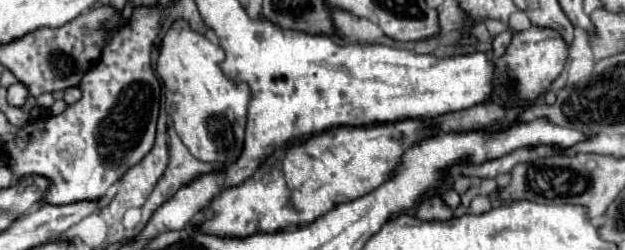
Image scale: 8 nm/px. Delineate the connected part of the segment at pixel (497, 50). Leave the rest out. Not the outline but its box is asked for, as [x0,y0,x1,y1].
[494,29,514,57]

